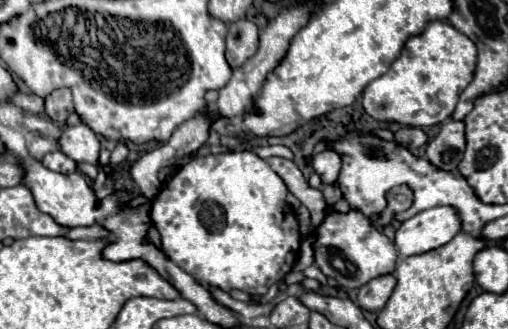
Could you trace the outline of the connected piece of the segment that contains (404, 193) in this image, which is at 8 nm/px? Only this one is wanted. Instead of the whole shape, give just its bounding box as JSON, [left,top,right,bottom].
[374,185,414,225]

